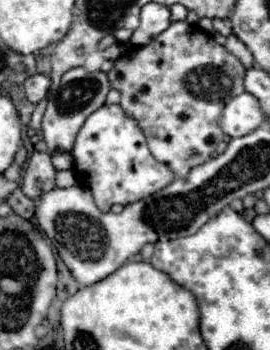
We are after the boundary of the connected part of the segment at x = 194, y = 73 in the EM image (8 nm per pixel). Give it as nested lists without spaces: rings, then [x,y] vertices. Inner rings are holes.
[[[171,22],[171,26],[147,46],[135,48],[115,60],[115,66],[109,72],[111,88],[121,90],[119,106],[139,122],[141,130],[147,136],[151,154],[159,162],[167,164],[177,178],[185,178],[191,168],[207,162],[217,150],[217,144],[225,138],[219,126],[219,116],[233,96],[245,92],[243,78],[243,64],[223,46],[219,46],[207,32],[187,22]]]

